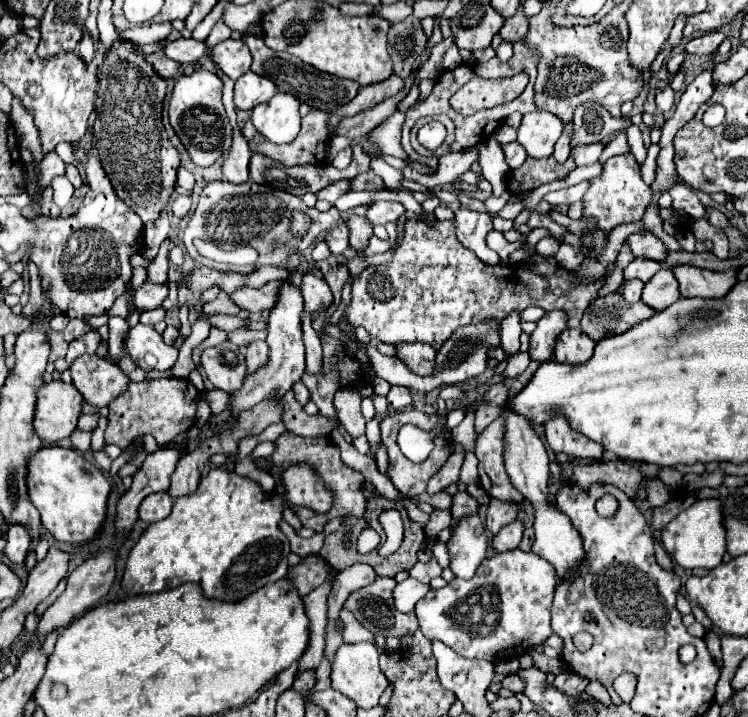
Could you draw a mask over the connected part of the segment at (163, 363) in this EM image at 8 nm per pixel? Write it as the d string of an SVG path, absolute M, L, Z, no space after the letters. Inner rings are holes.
M142 323L130 327L126 347L132 361L144 371L168 371L174 367L178 357L178 349L174 345L166 345L152 325Z

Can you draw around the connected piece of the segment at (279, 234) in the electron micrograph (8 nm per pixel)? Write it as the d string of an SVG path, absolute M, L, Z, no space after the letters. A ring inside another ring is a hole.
M248 179L242 185L234 185L234 183L228 183L228 181L212 181L204 187L204 191L198 199L198 207L188 221L188 227L184 231L184 247L186 247L188 255L198 265L204 265L204 267L208 265L210 267L210 261L206 261L202 255L198 255L196 247L192 245L192 241L196 237L212 241L220 249L226 249L226 251L236 247L236 245L250 245L260 253L256 265L242 267L242 271L250 273L256 267L264 267L264 265L282 267L292 255L310 247L310 243L313 243L320 233L326 233L332 227L336 227L338 221L340 221L340 213L338 213L336 207L330 207L326 213L320 213L314 207L306 207L300 197L290 195L286 191L280 191L280 189L272 189L272 187L252 183L252 179ZM292 209L306 211L314 219L314 225L304 239L294 239L288 233L288 221L290 221Z

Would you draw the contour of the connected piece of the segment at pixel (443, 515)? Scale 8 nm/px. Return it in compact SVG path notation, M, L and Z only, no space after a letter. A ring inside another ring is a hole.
M434 509L434 513L430 515L430 523L426 525L426 533L428 533L428 537L436 537L442 529L450 527L450 523L452 523L452 515L450 515L450 511Z

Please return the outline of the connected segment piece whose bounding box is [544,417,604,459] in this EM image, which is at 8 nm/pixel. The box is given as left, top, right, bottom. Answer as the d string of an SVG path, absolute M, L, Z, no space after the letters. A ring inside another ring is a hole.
M556 417L546 423L546 443L554 453L566 453L568 457L588 457L602 459L604 447L600 443L590 441L578 431L572 431L564 417Z

